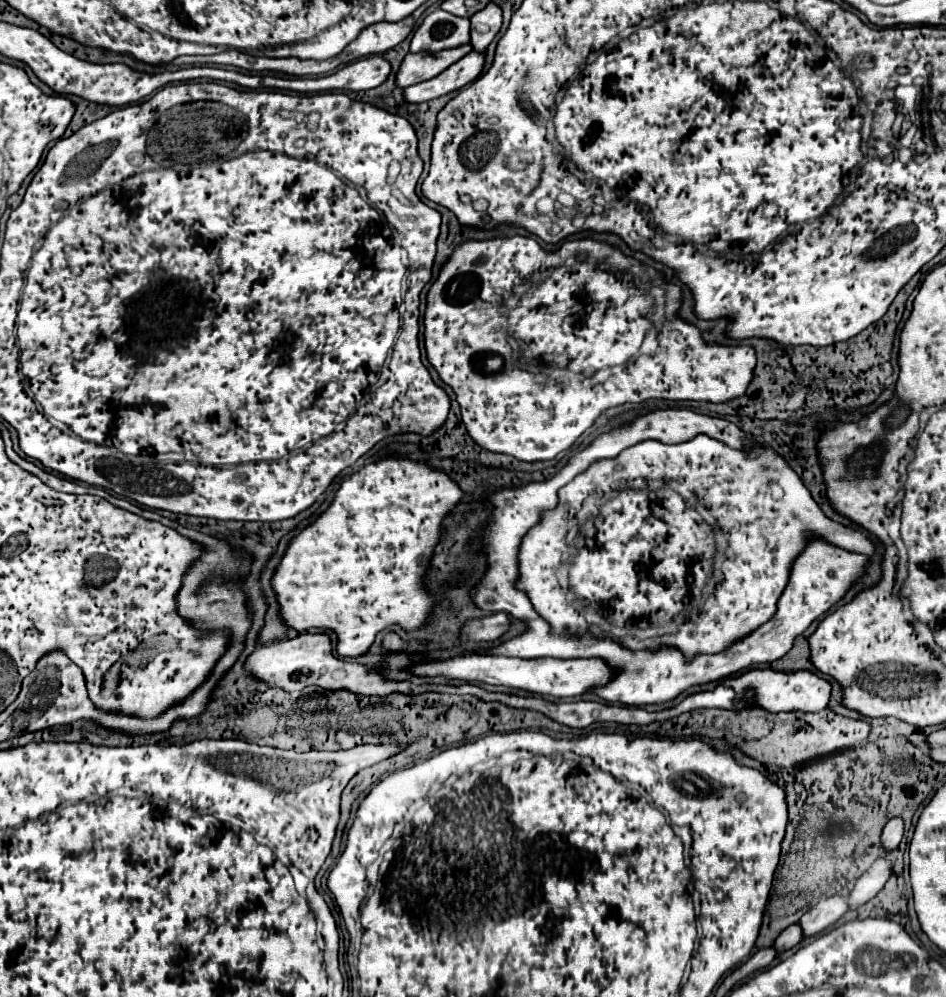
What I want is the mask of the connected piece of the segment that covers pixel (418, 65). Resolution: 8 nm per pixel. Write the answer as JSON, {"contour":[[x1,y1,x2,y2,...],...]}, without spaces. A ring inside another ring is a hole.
{"contour":[[466,43,458,49,446,49,438,53,408,53,396,75,396,85,406,89,410,85,428,81,440,75,444,69,448,69,452,63,456,63,464,55,468,55,470,51,472,51,472,45]]}

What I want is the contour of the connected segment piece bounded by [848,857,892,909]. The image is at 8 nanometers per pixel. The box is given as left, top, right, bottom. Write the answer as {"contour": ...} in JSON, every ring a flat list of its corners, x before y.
{"contour":[[880,857,874,861,874,865,856,881,856,887,854,891,850,893,848,897,848,903,850,907,860,907,864,905,866,901,870,901,872,897,876,897,884,885,888,883,888,879,892,877,892,865,886,857]]}

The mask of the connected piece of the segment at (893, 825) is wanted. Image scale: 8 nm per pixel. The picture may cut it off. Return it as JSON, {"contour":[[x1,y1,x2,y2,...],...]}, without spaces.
{"contour":[[894,817,886,823,884,831,882,831,882,845,884,849,896,849,898,843,902,841,902,835,904,835,904,819,902,817]]}

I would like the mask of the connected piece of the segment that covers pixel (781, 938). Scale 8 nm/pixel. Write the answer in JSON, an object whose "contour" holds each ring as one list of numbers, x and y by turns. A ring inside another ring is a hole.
{"contour":[[794,923,794,925,790,925,788,929,784,929,784,931,778,935,774,947,782,953,782,951,792,949,792,947,796,947,798,943,802,943,802,939,804,939,804,931,802,931,802,927,800,927,798,923]]}

